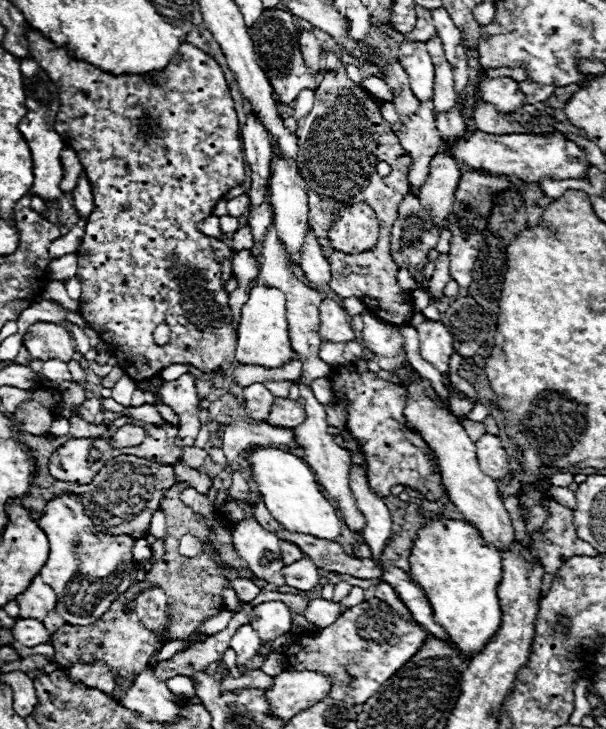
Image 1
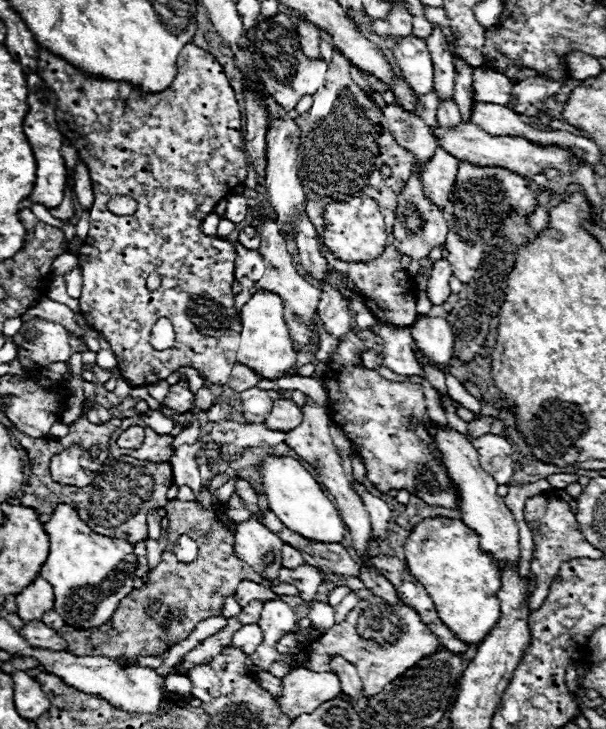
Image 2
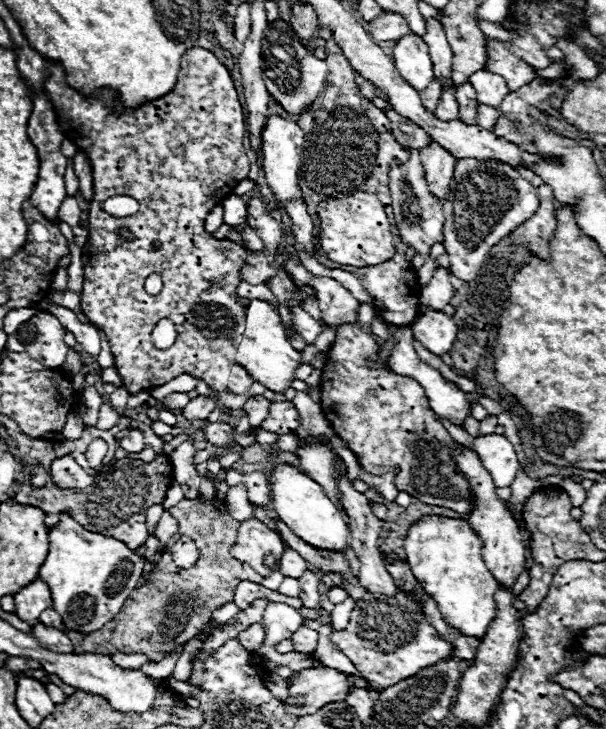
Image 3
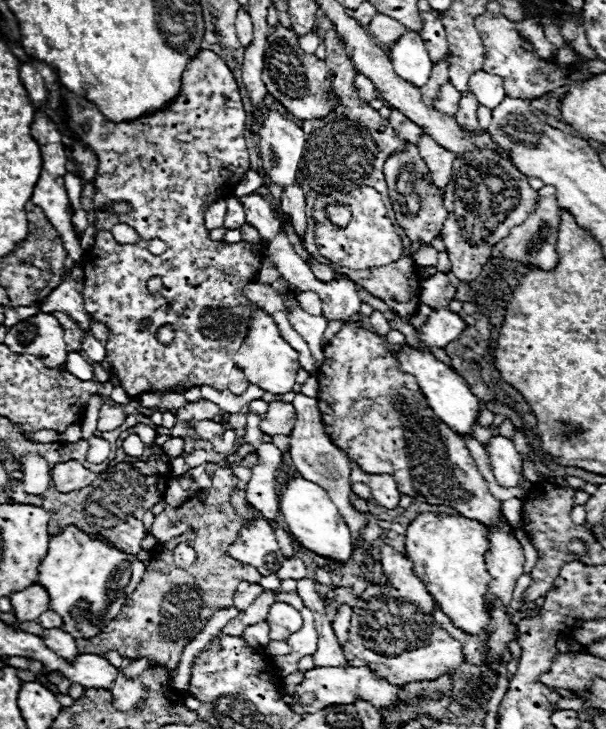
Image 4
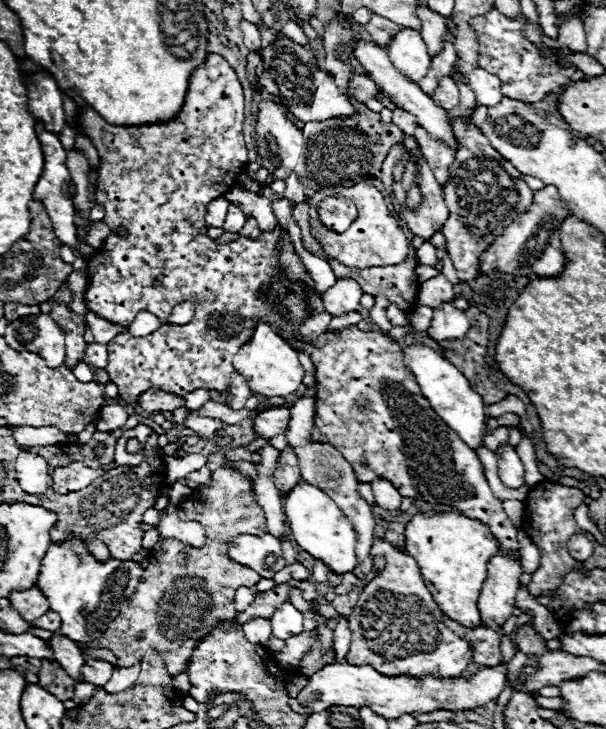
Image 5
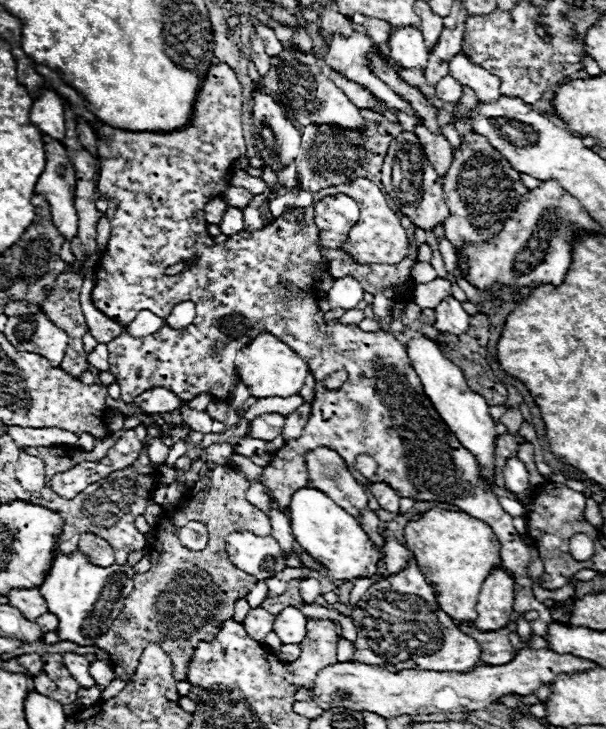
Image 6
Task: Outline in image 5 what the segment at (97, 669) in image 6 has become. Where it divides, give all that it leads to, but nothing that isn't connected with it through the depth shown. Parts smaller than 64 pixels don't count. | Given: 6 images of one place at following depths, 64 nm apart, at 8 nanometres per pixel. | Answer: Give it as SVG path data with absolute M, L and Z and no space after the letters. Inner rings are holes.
M92 658L84 660L82 674L84 674L84 682L88 682L88 684L104 686L110 680L112 672L114 672L114 666L106 660L92 660Z

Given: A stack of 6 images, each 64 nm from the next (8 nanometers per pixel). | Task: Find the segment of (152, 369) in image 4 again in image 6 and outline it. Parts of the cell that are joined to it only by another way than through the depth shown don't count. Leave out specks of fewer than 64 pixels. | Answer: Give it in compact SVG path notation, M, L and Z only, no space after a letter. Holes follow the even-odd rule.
M226 62L212 64L204 82L200 84L200 98L196 98L196 114L192 114L192 122L184 126L184 130L172 130L172 134L154 134L154 132L130 132L112 128L96 118L92 122L92 130L96 134L98 154L100 154L100 176L98 176L98 194L100 198L108 200L106 218L112 222L112 234L108 238L108 246L104 250L102 260L94 266L96 286L92 290L94 306L112 318L114 322L128 326L140 310L150 310L160 318L166 318L172 308L180 302L194 302L196 304L196 318L190 326L182 330L174 330L170 326L162 326L158 332L146 338L134 338L130 334L120 334L108 344L110 350L110 372L114 374L122 394L120 400L132 404L138 394L148 388L166 388L172 390L184 402L192 400L200 392L212 394L216 400L226 400L230 396L230 388L236 384L238 376L234 370L234 356L240 348L250 344L260 330L268 330L296 354L300 354L314 378L316 378L316 392L312 400L312 414L308 426L302 432L300 440L288 440L278 452L276 458L272 456L270 464L264 468L260 482L266 484L272 492L272 498L278 502L280 510L286 512L292 494L298 488L308 486L306 462L304 454L316 446L328 446L336 450L348 464L352 476L360 484L372 482L386 482L394 488L402 498L414 500L428 500L428 502L448 502L458 506L462 512L480 518L492 526L494 534L500 538L500 558L504 566L514 572L516 590L514 594L520 596L530 592L530 598L516 598L514 610L516 612L538 612L534 620L530 620L532 632L538 636L546 636L548 624L554 622L550 608L538 602L532 596L532 578L526 572L530 562L528 548L522 536L512 526L512 516L508 516L498 498L486 488L484 480L480 478L480 468L470 450L466 450L456 434L442 422L430 400L426 398L420 378L410 366L406 356L406 348L388 332L364 332L358 326L344 326L338 322L324 322L322 312L316 304L316 290L314 290L314 262L322 262L318 250L318 228L312 216L312 204L304 212L304 222L298 222L292 212L288 210L284 216L276 218L272 224L264 226L258 232L238 232L224 244L214 244L208 236L207 222L204 208L212 196L218 196L224 186L230 186L230 178L234 172L234 162L246 156L244 136L242 136L242 86L234 74L234 70ZM358 178L354 182L340 184L340 186L334 186L334 188L322 188L320 192L314 194L314 204L320 202L324 196L332 196L332 194L346 194L346 196L354 198L360 206L360 220L352 226L348 239L341 248L350 260L368 262L368 264L372 264L372 262L376 262L376 264L396 264L396 262L400 262L408 256L410 242L406 238L406 230L400 226L400 220L390 210L384 194L380 192L378 186L374 186L374 182L370 182L368 178ZM190 258L198 258L194 266L188 266L180 274L164 274L168 266L178 262L186 262ZM344 370L348 380L340 386L340 390L328 390L324 380ZM360 454L368 454L376 460L378 470L372 478L364 478L354 462Z

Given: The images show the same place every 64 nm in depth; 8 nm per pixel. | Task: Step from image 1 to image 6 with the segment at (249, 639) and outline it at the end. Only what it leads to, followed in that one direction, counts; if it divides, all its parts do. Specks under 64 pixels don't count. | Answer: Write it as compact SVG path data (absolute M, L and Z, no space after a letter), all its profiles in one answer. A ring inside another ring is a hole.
M252 608L246 616L246 620L242 622L244 628L248 630L248 636L256 642L262 642L266 634L272 632L272 624L274 624L274 616L268 614L262 608Z

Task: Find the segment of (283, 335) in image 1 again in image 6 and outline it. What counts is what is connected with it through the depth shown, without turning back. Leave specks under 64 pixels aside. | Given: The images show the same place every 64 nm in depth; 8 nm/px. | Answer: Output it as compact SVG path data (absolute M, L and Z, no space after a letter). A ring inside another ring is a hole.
M260 332L256 340L248 346L244 346L236 354L236 372L242 378L242 382L248 386L250 394L256 398L268 398L268 396L294 396L304 386L304 378L308 374L306 362L284 342L280 342L276 336L268 332Z

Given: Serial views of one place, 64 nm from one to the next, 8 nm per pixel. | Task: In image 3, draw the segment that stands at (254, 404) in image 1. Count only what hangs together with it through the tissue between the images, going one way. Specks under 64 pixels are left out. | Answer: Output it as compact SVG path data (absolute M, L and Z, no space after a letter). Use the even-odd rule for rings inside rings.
M262 394L250 396L244 404L244 412L246 418L250 420L250 426L260 426L260 422L268 418L268 410L270 410L270 400L266 400Z

